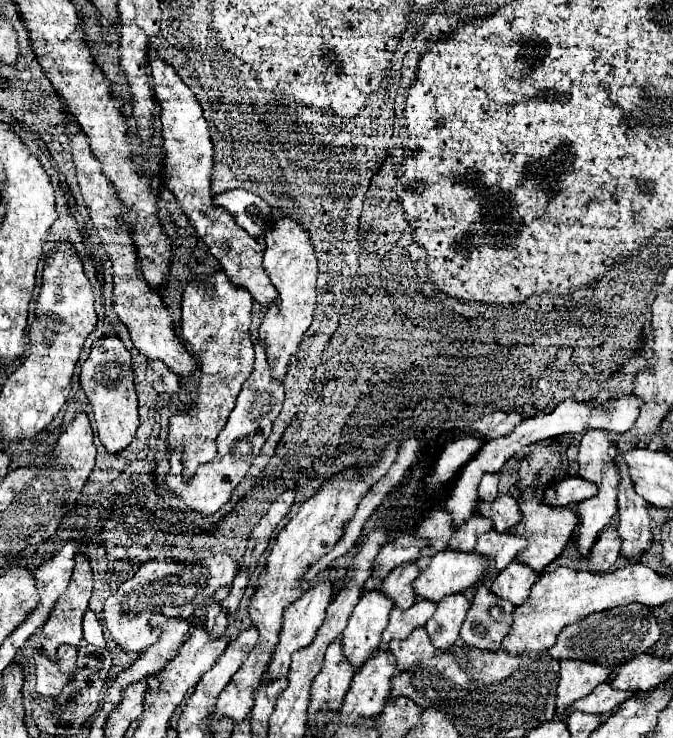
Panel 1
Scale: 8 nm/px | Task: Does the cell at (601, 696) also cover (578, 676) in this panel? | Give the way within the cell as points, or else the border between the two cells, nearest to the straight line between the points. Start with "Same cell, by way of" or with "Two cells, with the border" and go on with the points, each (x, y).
Two cells, with the border (561, 718), (564, 711), (569, 709), (576, 701), (589, 695), (600, 683), (609, 682)

